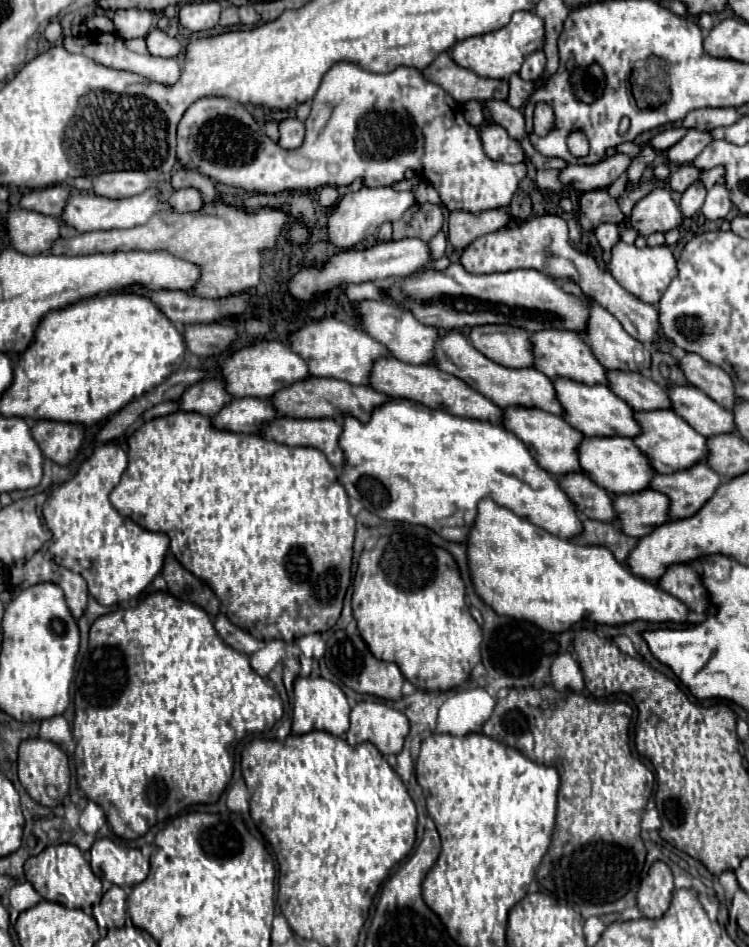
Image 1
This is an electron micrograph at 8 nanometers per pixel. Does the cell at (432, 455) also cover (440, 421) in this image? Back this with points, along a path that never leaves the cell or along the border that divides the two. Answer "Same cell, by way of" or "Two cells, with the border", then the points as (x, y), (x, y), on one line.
Same cell, by way of (431, 438)

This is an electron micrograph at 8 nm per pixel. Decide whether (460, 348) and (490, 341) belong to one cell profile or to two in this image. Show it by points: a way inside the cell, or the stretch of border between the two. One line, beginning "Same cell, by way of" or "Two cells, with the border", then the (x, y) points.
Two cells, with the border (468, 338), (470, 343), (481, 354), (486, 355), (493, 362), (499, 363), (499, 366), (514, 367), (514, 369), (532, 367)

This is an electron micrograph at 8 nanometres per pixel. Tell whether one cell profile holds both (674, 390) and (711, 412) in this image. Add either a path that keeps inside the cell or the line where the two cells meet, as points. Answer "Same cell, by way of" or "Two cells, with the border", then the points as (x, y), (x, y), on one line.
Same cell, by way of (694, 399)

